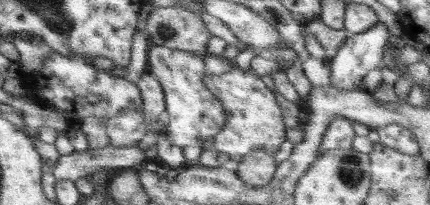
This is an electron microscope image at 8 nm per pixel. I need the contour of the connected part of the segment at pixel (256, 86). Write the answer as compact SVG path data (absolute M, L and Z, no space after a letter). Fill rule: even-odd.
M233 67L222 75L206 74L203 77L204 85L218 101L222 102L226 115L226 127L215 136L212 149L228 153L233 163L242 161L242 158L251 151L263 150L274 156L280 144L286 141L286 129L280 106L274 98L274 93L262 82L261 76L254 71Z

